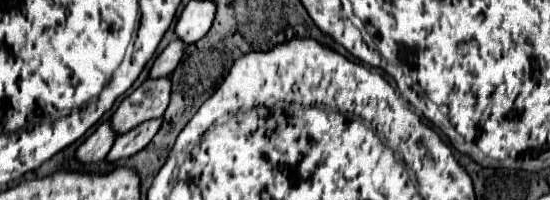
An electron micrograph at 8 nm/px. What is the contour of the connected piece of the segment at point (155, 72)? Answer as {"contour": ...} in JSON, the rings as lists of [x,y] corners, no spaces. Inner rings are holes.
{"contour":[[[171,41],[171,43],[163,49],[163,53],[155,59],[155,63],[153,63],[151,71],[149,71],[149,79],[159,79],[159,77],[171,75],[171,71],[177,67],[177,63],[179,63],[179,59],[181,59],[181,55],[183,55],[183,49],[185,49],[183,43]]]}

